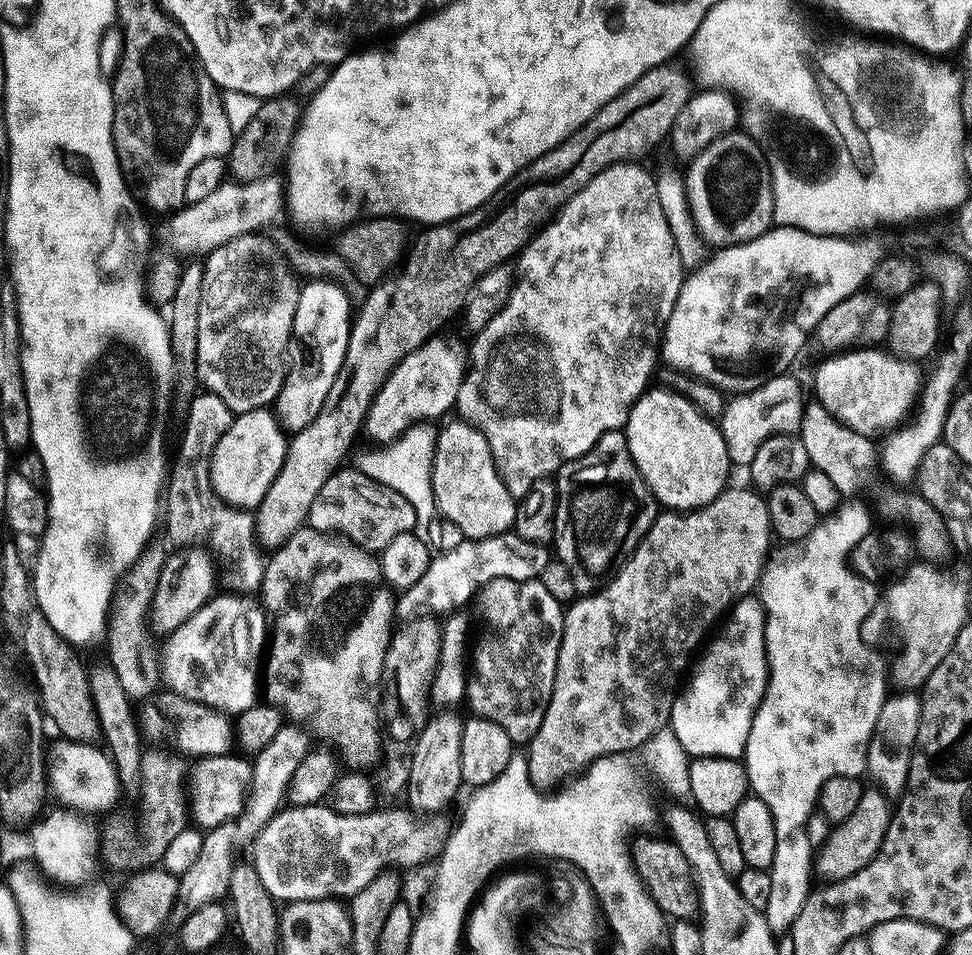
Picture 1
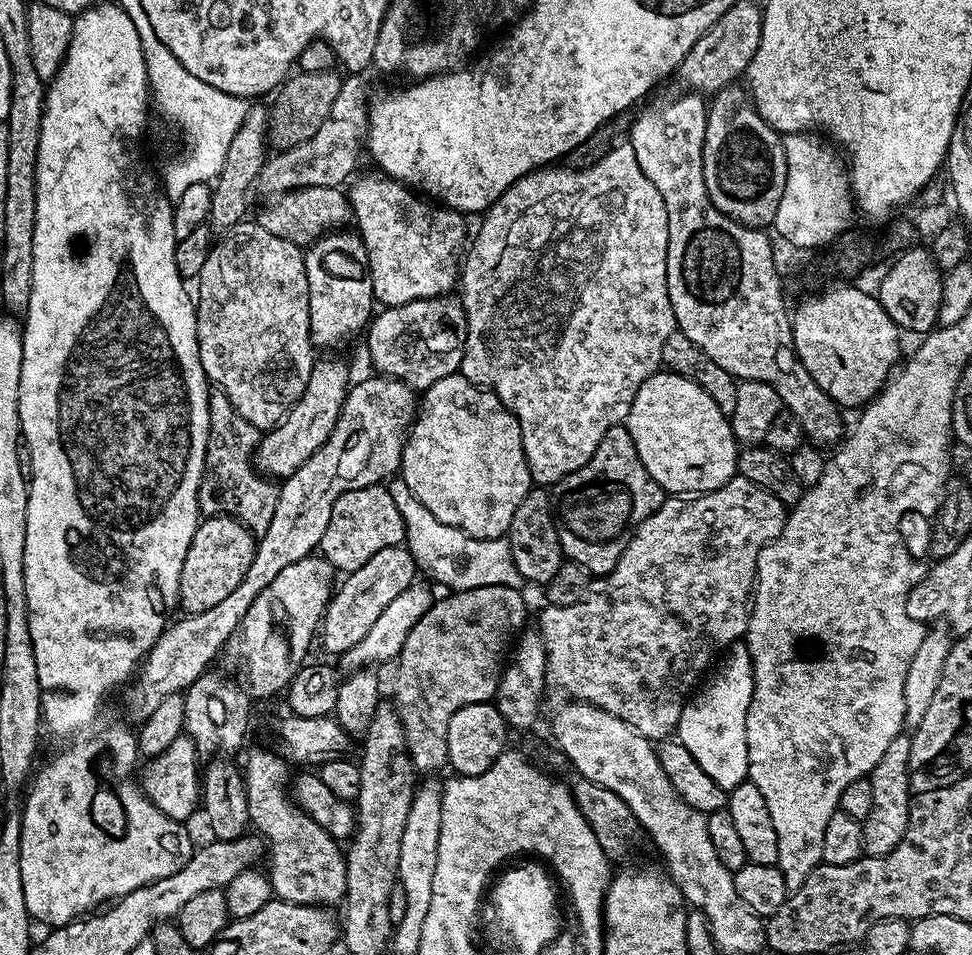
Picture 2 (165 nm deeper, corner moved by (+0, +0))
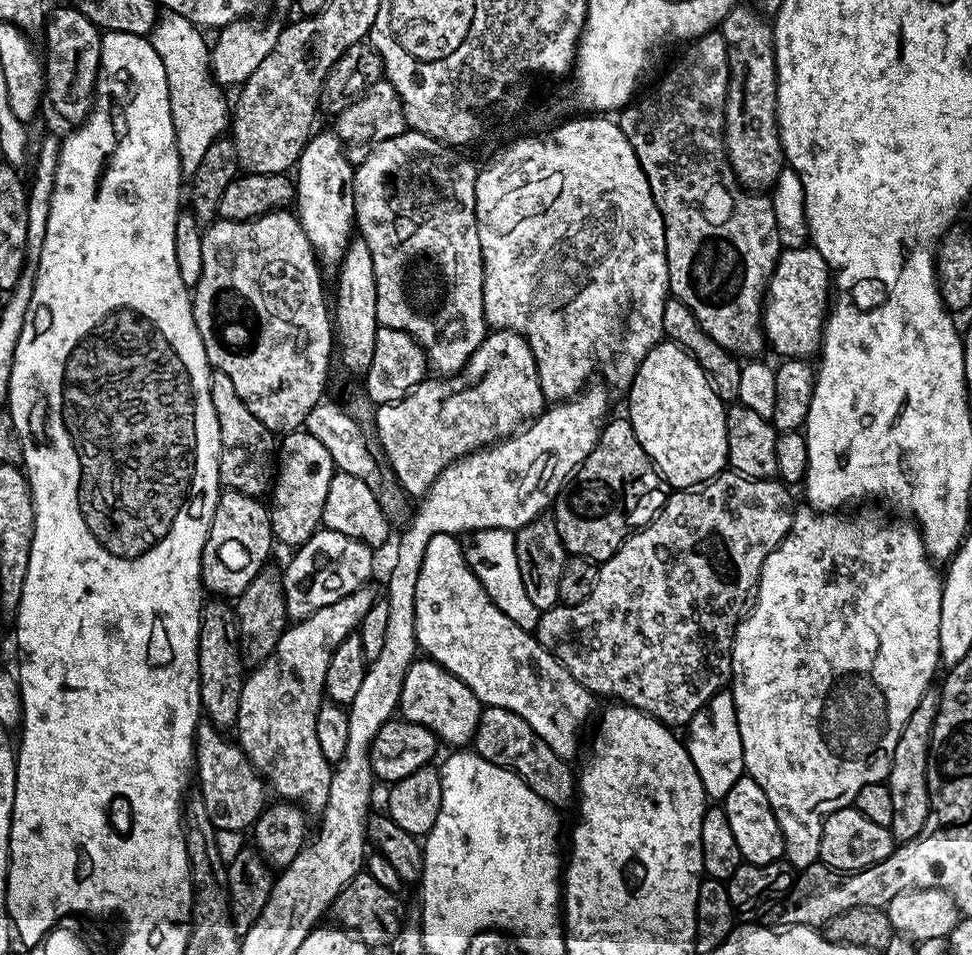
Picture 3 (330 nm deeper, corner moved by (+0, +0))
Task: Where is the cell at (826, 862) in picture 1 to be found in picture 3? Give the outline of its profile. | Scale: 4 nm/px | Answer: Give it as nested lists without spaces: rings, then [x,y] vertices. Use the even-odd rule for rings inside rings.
[[[928,691],[922,702],[914,706],[914,714],[910,714],[910,722],[906,722],[898,738],[898,746],[894,746],[894,758],[886,783],[894,805],[891,829],[892,839],[896,842],[912,840],[922,830],[922,826],[926,826],[926,818],[932,805],[928,797],[928,749],[932,743],[932,727],[939,705],[939,695],[935,691]]]

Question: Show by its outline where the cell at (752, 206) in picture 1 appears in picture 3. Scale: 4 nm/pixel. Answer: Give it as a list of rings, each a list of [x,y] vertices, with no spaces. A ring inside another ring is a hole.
[[[737,6],[718,31],[728,43],[728,89],[724,107],[724,145],[728,161],[740,184],[763,193],[771,189],[786,167],[784,150],[780,146],[780,127],[776,121],[772,24],[755,7]]]

